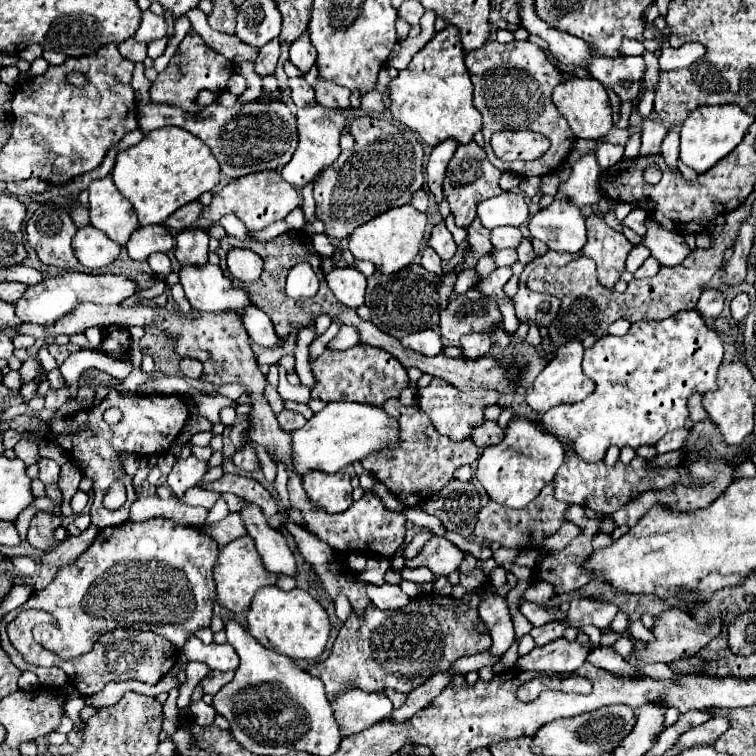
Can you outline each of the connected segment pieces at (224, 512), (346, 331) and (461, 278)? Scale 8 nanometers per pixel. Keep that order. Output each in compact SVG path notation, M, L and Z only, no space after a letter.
M219 499L215 505L208 511L206 523L208 525L219 522L229 514L227 503L224 499Z
M342 326L340 332L336 334L336 338L330 340L330 348L336 348L336 350L346 350L346 348L352 348L356 346L360 340L358 340L358 330L356 328L350 328L350 326Z
M474 269L460 272L457 276L450 299L457 298L460 294L466 293L469 289L474 287L479 280L480 277Z

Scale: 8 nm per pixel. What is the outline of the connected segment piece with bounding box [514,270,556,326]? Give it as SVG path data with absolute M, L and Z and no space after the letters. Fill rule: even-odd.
M524 270L520 274L520 288L514 296L514 302L516 302L516 314L520 320L536 320L538 324L544 324L548 326L552 320L554 320L554 314L556 314L556 298L550 296L550 294L542 294L542 292L532 292L528 286L526 286L526 278L528 278L528 272ZM548 302L550 308L548 310L542 310L540 306Z

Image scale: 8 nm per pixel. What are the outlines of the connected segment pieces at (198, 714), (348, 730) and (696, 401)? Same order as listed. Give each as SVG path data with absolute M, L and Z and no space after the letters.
M198 700L198 702L190 704L190 710L192 710L192 714L194 714L194 722L196 722L196 724L200 724L202 728L206 728L206 726L212 726L212 724L214 724L216 710L214 710L212 706L204 704L202 700Z
M358 688L340 692L330 700L330 704L338 726L342 728L342 736L362 732L392 712L392 702L384 694L370 694Z
M694 394L690 400L690 420L696 422L696 420L704 420L706 418L706 412L702 412L702 394Z

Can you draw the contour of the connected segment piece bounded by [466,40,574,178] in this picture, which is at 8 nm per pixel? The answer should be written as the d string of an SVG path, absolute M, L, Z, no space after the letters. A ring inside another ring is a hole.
M512 40L508 44L500 42L486 42L482 48L476 48L466 54L466 68L470 74L470 80L474 84L474 106L482 112L484 118L484 150L488 154L488 160L498 166L502 172L512 170L520 176L544 176L554 172L568 156L574 134L568 126L568 122L558 114L556 106L552 104L552 90L558 86L564 76L546 60L546 54L540 46L532 42L518 42ZM498 130L532 130L540 132L550 140L550 152L546 152L542 158L532 162L502 162L494 156L490 148L490 136Z

